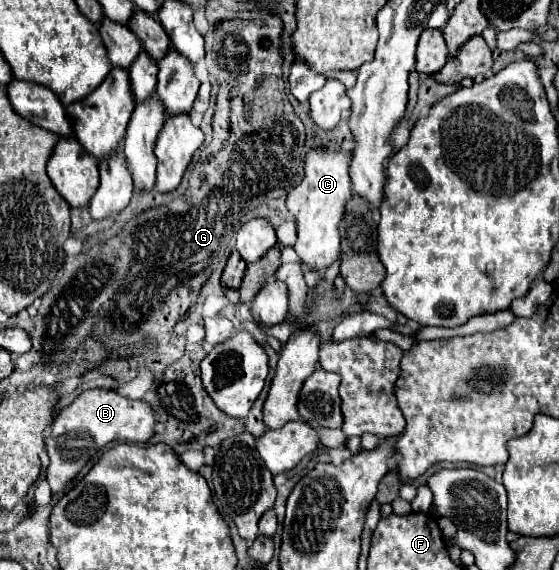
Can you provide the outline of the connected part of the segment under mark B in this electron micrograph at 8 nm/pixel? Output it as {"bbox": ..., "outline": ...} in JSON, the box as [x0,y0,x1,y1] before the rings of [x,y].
{"bbox":[46,388,154,494],"outline":[[[92,388],[92,390],[84,390],[70,406],[62,408],[58,412],[58,416],[54,418],[52,424],[52,434],[46,438],[46,448],[48,448],[48,456],[50,456],[50,466],[46,472],[46,480],[50,484],[52,494],[62,492],[66,488],[68,482],[72,482],[76,478],[76,474],[110,442],[148,442],[154,436],[154,412],[152,408],[144,402],[144,400],[130,400],[126,396],[120,396],[114,390],[108,388]]]}

